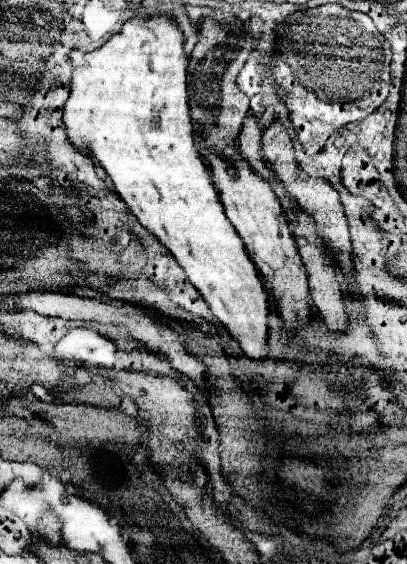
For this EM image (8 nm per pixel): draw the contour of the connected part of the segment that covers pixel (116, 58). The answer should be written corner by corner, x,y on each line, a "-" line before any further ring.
169,16
133,18
123,24
107,44
87,52
83,64
71,74
71,92
63,106
63,124
69,142
95,160
111,182
113,192
129,206
139,224
147,228
179,262
189,282
199,290
213,316
239,342
241,354
251,360
267,360
269,348
269,294
251,262
233,224
229,224
219,192
215,190
207,166
193,138
187,98
187,64
183,54
183,34

